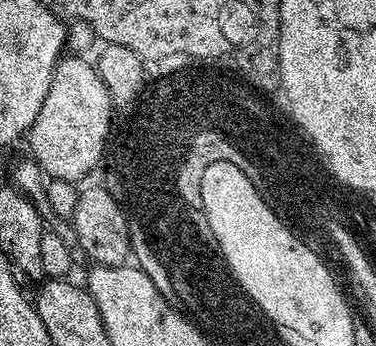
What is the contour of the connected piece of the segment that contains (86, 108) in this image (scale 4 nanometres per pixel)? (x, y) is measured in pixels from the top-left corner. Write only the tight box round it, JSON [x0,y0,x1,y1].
[29,57,113,184]

